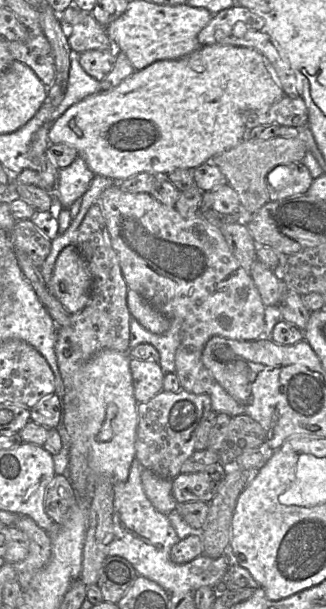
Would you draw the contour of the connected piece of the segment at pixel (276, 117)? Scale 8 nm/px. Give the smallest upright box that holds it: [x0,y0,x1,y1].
[246,95,308,131]

